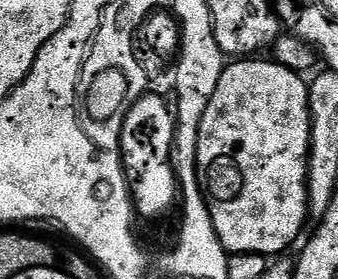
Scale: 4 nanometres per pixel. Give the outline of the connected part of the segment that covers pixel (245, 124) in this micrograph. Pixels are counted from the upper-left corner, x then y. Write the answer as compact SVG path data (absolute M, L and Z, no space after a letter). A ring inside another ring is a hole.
M234 60L230 67L227 65L225 69L221 71L222 75L219 76L218 82L213 83L210 98L206 101L206 107L204 108L204 116L200 120L198 125L198 184L204 191L204 197L206 200L206 207L210 209L210 215L212 216L212 224L216 228L216 236L222 242L222 247L226 249L230 254L265 254L267 256L278 256L281 250L286 250L294 241L297 243L299 239L303 237L302 229L306 226L306 218L310 214L310 193L308 192L308 184L306 183L306 177L308 176L308 168L306 163L310 161L310 87L307 79L303 77L297 70L290 70L287 66L280 65L279 62L273 60L267 60L267 62L258 62L262 60Z

